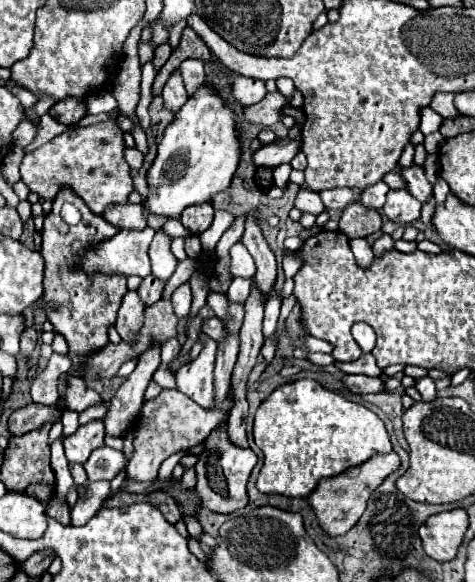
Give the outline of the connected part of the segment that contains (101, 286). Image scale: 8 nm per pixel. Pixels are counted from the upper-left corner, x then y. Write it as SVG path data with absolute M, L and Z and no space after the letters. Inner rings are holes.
M60 191L56 199L52 201L50 215L44 215L44 229L42 229L42 257L46 261L44 271L44 295L48 303L48 321L54 325L54 331L62 333L68 339L70 345L70 359L72 359L72 373L78 373L78 359L80 355L88 355L90 351L96 351L108 343L108 327L116 319L116 311L120 307L120 301L124 297L126 279L120 275L104 277L96 275L96 279L88 279L80 269L76 271L78 255L88 247L90 243L96 243L100 239L108 239L116 235L116 227L108 221L100 219L98 215L92 215L90 207L78 197L72 195L72 191ZM66 201L74 201L78 211L82 213L82 219L78 225L68 225L60 217L60 209Z

